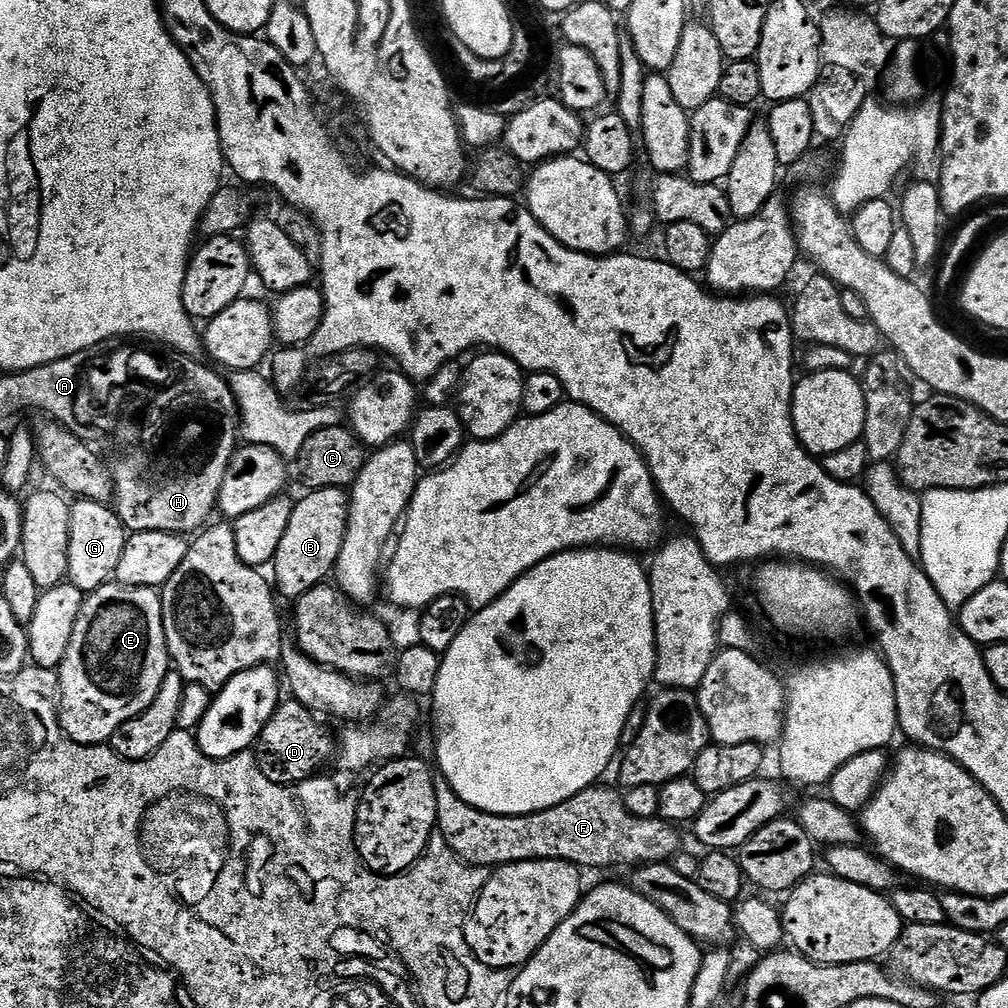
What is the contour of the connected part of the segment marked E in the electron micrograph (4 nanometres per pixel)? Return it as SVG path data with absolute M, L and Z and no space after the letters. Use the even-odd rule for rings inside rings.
M119 582L103 584L94 596L95 599L101 600L101 604L96 617L92 620L92 625L88 628L88 637L84 640L84 653L76 652L77 650L69 651L68 659L58 669L61 679L58 692L59 695L64 695L58 700L58 715L65 736L76 744L107 745L112 735L123 724L130 722L136 716L141 716L165 691L168 664L170 668L168 632L164 629L166 604L157 589L126 586Z

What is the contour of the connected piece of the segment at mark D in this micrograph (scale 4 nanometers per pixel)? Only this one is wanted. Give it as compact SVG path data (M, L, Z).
M291 698L285 699L266 724L258 741L258 763L275 784L300 784L321 771L328 759L338 752L338 740L311 708Z

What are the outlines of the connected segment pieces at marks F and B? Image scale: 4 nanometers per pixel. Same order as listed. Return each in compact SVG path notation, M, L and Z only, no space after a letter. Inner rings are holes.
M443 778L437 779L434 786L436 795L436 827L435 831L446 838L446 846L454 850L454 854L464 863L474 868L495 870L503 864L517 864L527 860L565 860L581 870L587 868L616 868L619 864L639 866L642 864L662 864L671 861L682 850L680 844L681 829L659 818L638 818L626 810L623 795L612 788L593 786L582 790L582 794L574 794L574 798L566 798L566 802L558 802L558 806L550 806L541 812L531 812L525 816L499 816L478 810L462 798Z
M318 488L307 494L309 496L293 503L290 522L286 522L286 534L282 534L282 542L278 542L274 584L281 597L298 598L325 583L333 575L342 550L348 525L349 493L343 488Z

